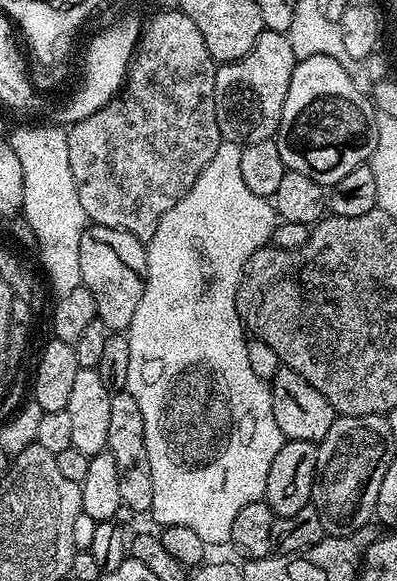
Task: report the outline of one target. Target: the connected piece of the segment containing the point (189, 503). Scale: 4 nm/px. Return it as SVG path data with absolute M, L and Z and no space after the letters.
M222 141L220 148L216 148L216 156L212 156L212 160L208 160L204 172L200 172L196 184L192 184L190 191L176 204L172 204L172 208L168 208L168 212L164 212L160 224L156 224L156 232L152 236L152 240L145 243L146 287L144 288L144 296L140 296L140 304L136 308L136 316L132 316L132 324L128 331L129 367L125 389L129 390L132 396L136 396L136 404L140 404L140 413L144 416L144 444L148 448L148 464L150 465L150 475L152 476L152 508L149 513L159 522L159 527L183 526L184 528L192 528L192 532L196 532L196 536L200 536L200 540L204 540L211 547L218 546L221 542L223 544L229 543L230 533L232 532L232 520L236 520L236 515L240 513L240 508L245 508L248 504L260 502L265 499L266 485L268 484L268 468L272 468L272 460L276 460L276 452L280 452L284 441L280 428L276 428L276 416L272 416L270 387L263 378L256 376L256 372L252 372L252 364L248 364L248 331L242 325L242 318L238 315L238 309L236 308L236 288L240 284L240 276L242 275L244 264L248 260L248 256L252 256L252 252L256 252L261 246L265 246L271 241L276 225L276 215L273 205L267 199L256 196L256 192L252 192L252 188L248 188L248 184L244 184L244 176L240 176L241 155L241 146L237 146L234 142Z

